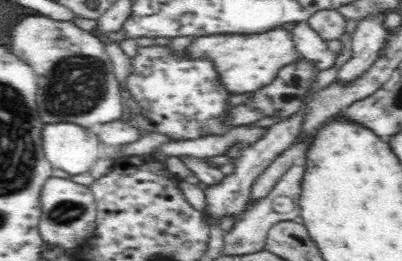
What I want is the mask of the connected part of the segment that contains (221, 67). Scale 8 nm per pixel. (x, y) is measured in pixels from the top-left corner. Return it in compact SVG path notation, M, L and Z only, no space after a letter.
M278 27L258 35L209 35L197 37L189 45L198 53L189 53L194 59L196 55L210 55L214 63L218 63L218 75L222 75L222 83L230 87L230 94L252 93L261 87L268 86L276 79L278 71L300 56L295 48L290 31Z

